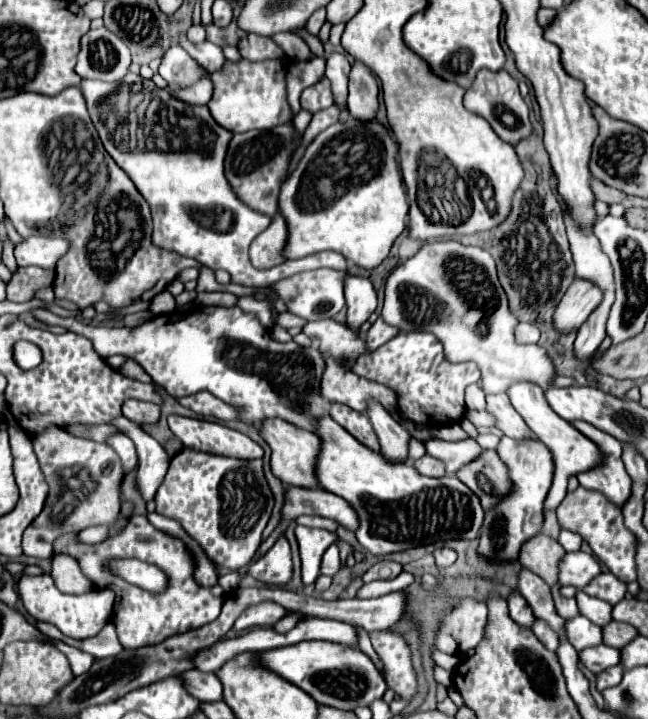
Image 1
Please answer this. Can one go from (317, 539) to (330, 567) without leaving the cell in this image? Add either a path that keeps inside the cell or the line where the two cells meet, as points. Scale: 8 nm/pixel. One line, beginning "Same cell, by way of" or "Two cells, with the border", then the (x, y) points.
Two cells, with the border (321, 574), (320, 567), (322, 557), (324, 556), (324, 553), (328, 550), (328, 547), (330, 547), (330, 545), (336, 544)

